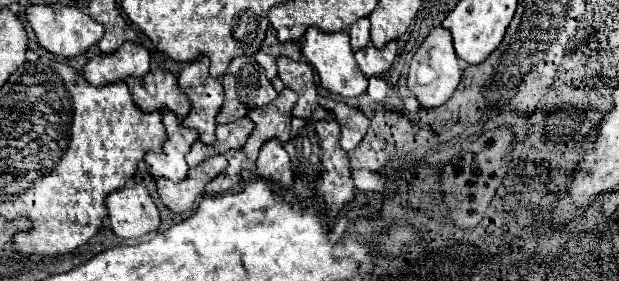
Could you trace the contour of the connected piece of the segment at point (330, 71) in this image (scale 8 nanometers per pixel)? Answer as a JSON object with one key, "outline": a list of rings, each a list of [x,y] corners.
{"outline":[[[315,26],[307,28],[305,44],[303,44],[303,56],[307,58],[307,62],[311,62],[315,66],[319,80],[321,80],[321,86],[325,90],[331,90],[331,92],[345,96],[345,98],[359,96],[367,90],[367,78],[357,68],[347,32],[321,32]]]}

